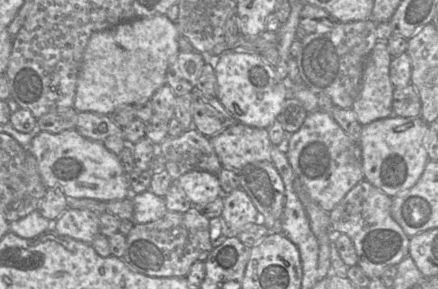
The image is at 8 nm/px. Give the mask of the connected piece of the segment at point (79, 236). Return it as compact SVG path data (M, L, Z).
M68 207L52 223L51 230L73 240L90 244L99 234L99 215L86 209Z

